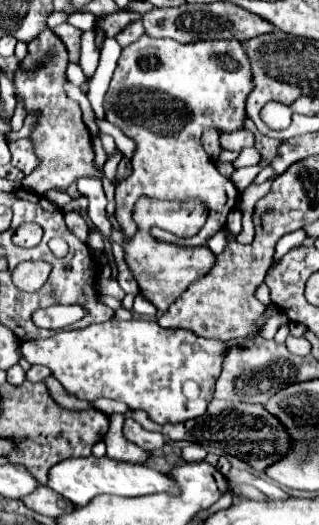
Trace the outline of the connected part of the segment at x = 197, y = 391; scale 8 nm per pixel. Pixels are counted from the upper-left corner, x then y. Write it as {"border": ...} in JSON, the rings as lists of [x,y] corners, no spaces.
{"border":[[[133,318],[129,322],[107,320],[107,324],[91,324],[81,330],[57,332],[47,339],[27,340],[21,344],[21,351],[31,365],[40,364],[51,370],[61,386],[75,398],[97,400],[111,398],[125,402],[131,410],[143,410],[155,424],[179,424],[201,416],[215,390],[215,380],[221,374],[221,360],[227,346],[219,340],[199,338],[189,330],[161,328],[157,320]]]}

